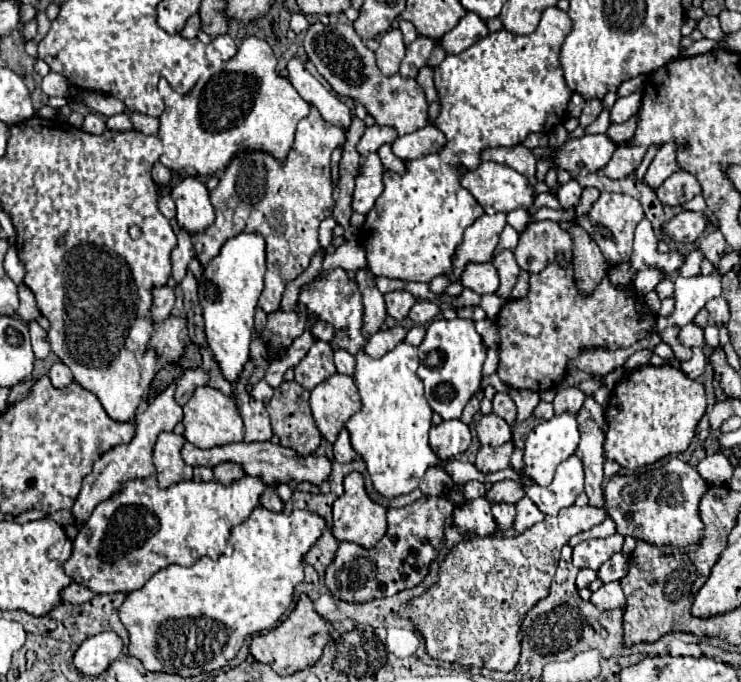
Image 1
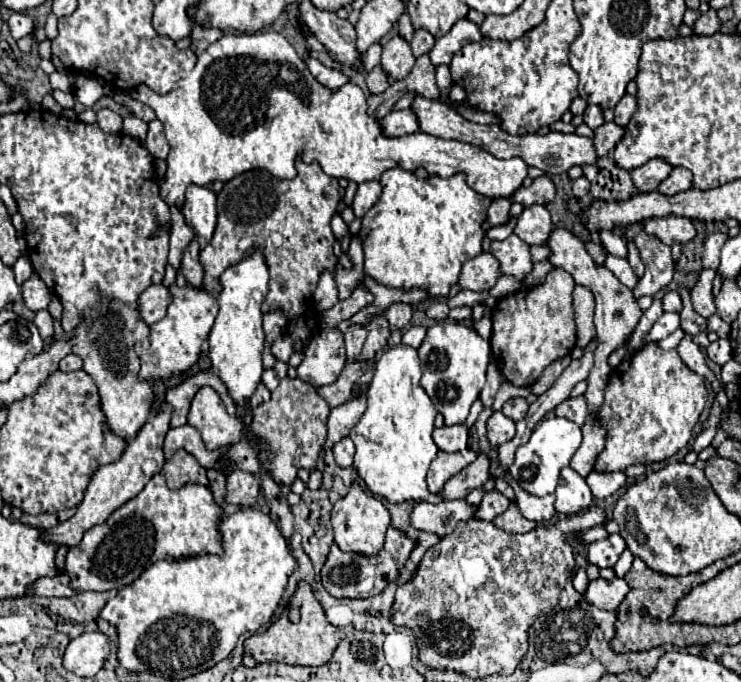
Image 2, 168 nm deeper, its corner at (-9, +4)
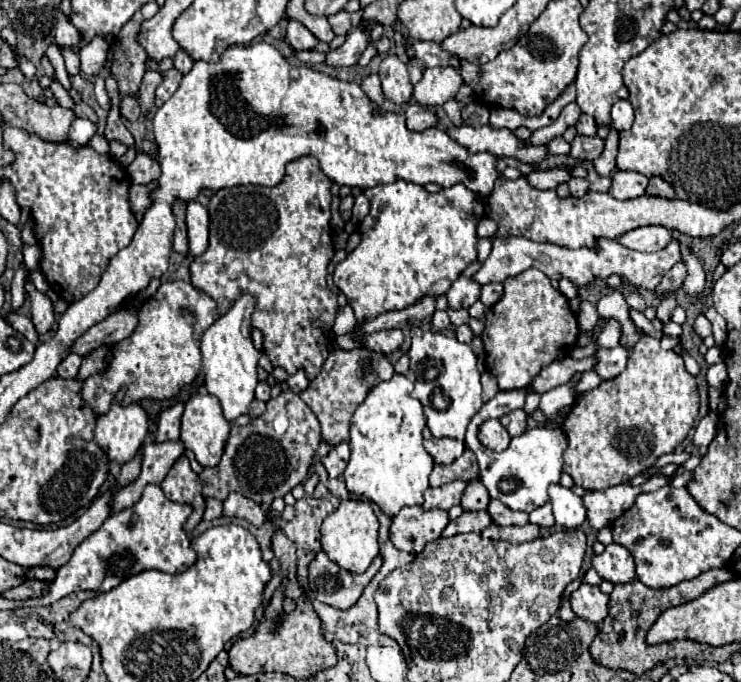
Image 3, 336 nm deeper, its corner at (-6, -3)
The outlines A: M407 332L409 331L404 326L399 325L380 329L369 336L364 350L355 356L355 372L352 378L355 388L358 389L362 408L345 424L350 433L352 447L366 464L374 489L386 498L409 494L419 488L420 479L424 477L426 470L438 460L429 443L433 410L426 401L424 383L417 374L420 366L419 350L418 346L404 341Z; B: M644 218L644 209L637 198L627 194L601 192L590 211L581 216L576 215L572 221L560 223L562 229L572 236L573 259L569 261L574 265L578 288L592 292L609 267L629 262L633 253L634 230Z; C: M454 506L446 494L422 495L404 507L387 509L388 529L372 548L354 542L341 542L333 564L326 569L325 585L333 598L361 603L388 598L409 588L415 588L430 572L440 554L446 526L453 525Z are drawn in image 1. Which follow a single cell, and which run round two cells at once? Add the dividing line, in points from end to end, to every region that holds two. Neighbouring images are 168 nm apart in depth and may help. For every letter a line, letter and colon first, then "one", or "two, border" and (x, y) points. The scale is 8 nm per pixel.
A: two, border (403, 341), (400, 341), (392, 349), (380, 356), (372, 356), (362, 351)
B: two, border (570, 223), (579, 226), (589, 236), (601, 251), (605, 262), (609, 266)
C: one

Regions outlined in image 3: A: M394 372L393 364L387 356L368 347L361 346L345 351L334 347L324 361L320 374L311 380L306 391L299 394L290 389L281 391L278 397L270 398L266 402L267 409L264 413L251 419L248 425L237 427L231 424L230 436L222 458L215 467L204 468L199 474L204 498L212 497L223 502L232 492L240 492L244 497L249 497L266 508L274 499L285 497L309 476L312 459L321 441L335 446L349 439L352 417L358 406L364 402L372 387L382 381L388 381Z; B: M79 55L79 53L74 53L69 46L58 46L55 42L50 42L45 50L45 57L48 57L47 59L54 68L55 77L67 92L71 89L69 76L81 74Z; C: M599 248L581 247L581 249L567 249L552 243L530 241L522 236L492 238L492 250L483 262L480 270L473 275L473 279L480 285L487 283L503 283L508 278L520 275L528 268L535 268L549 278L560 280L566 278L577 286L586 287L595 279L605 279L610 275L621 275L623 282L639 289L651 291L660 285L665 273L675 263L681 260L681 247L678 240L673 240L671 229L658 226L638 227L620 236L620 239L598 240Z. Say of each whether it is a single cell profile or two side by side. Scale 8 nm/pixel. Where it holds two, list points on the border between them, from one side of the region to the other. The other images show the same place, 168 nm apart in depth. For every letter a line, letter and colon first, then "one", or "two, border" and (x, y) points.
A: two, border (299, 393), (301, 400), (317, 419), (323, 440)
B: two, border (59, 46), (59, 51), (64, 60), (63, 65), (69, 75)
C: two, border (617, 239), (621, 244), (629, 248), (646, 252), (659, 250), (673, 240)

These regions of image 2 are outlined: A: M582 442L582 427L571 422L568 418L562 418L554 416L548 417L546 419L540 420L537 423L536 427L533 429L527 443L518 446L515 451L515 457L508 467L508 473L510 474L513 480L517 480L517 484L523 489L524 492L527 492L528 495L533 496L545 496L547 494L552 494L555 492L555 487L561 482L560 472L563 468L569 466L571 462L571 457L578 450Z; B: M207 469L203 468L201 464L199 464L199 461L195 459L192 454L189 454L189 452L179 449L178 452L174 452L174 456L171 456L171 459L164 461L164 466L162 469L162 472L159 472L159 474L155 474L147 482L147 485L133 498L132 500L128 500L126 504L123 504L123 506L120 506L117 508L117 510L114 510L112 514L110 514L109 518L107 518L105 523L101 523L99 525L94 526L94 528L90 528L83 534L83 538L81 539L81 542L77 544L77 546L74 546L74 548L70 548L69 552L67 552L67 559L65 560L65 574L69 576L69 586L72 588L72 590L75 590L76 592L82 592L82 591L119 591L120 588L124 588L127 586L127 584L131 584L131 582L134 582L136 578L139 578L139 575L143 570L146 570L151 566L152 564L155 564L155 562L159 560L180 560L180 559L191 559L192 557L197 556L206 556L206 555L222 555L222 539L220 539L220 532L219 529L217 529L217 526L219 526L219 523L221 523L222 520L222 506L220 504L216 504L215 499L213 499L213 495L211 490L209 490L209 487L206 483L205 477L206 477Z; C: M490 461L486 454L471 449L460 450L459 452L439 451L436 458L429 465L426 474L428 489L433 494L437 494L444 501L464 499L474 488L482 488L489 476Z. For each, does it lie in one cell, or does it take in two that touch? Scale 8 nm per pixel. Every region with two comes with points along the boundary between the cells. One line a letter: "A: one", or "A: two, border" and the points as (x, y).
A: one
B: two, border (162, 472), (165, 483), (170, 489), (178, 489), (186, 483), (203, 485), (205, 482)
C: two, border (480, 452), (476, 458), (455, 473), (438, 492)

